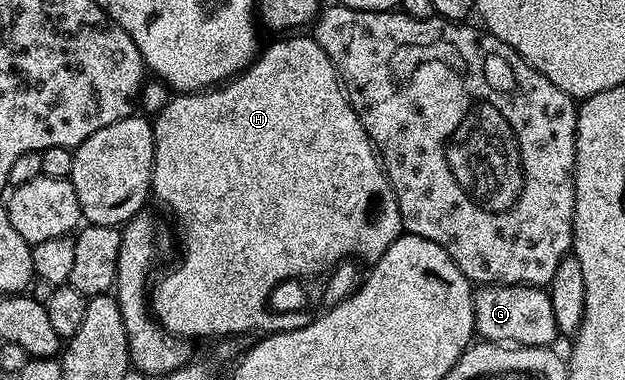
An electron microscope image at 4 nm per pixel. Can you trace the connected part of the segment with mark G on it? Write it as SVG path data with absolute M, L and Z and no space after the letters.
M485 284L474 289L473 310L475 331L484 341L502 342L520 348L545 348L554 345L557 337L551 297L542 287L530 284Z

